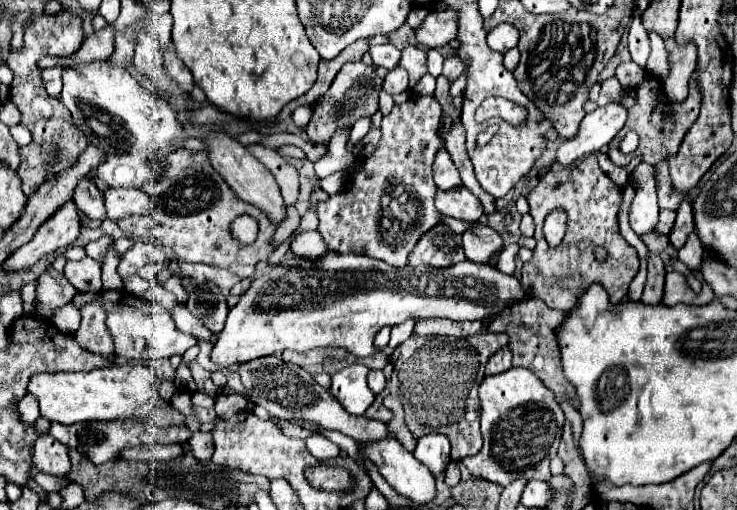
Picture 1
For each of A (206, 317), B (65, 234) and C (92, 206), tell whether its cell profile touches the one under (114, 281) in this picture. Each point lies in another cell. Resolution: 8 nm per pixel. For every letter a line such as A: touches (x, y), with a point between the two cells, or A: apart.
A: apart
B: apart
C: apart

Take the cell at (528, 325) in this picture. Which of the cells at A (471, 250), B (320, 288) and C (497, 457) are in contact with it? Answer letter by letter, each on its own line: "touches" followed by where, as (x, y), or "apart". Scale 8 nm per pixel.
A: apart
B: touches (506, 308)
C: touches (540, 381)

